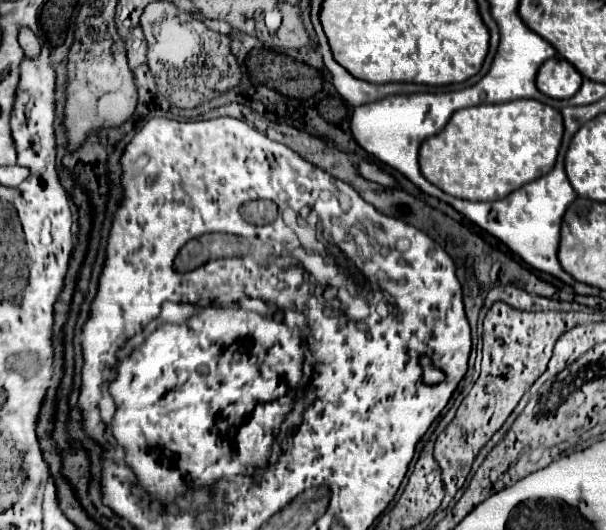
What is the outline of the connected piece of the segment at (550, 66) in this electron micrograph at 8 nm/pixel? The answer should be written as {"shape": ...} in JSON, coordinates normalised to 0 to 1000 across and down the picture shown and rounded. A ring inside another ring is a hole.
{"shape":[[[929,108],[903,111],[886,142],[886,168],[913,187],[939,187],[959,168],[959,138]]]}

